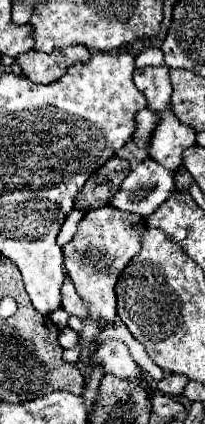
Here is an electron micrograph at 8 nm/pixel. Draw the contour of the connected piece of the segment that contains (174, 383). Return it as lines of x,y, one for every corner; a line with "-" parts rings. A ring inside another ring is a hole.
167,374
161,382
159,382
159,390
163,390
165,394
173,396
173,398
179,398
181,396
181,388
189,382
187,376
179,376
179,374

